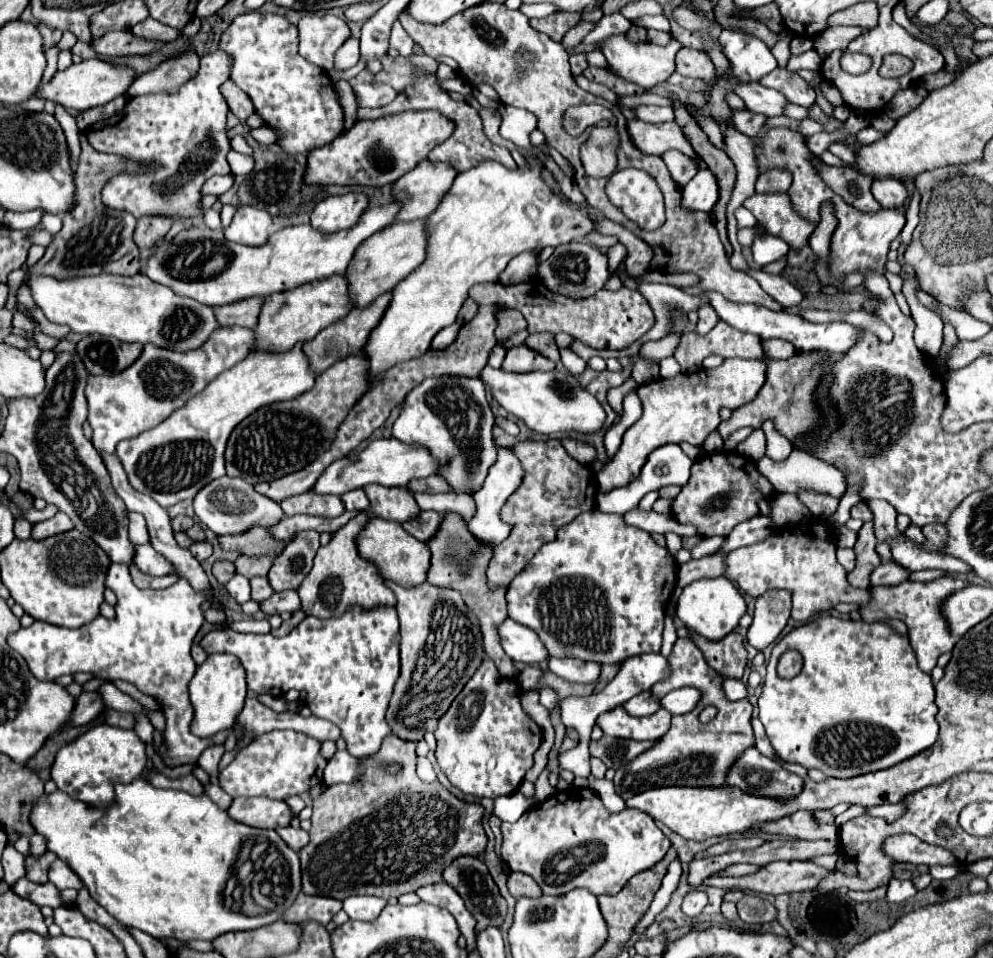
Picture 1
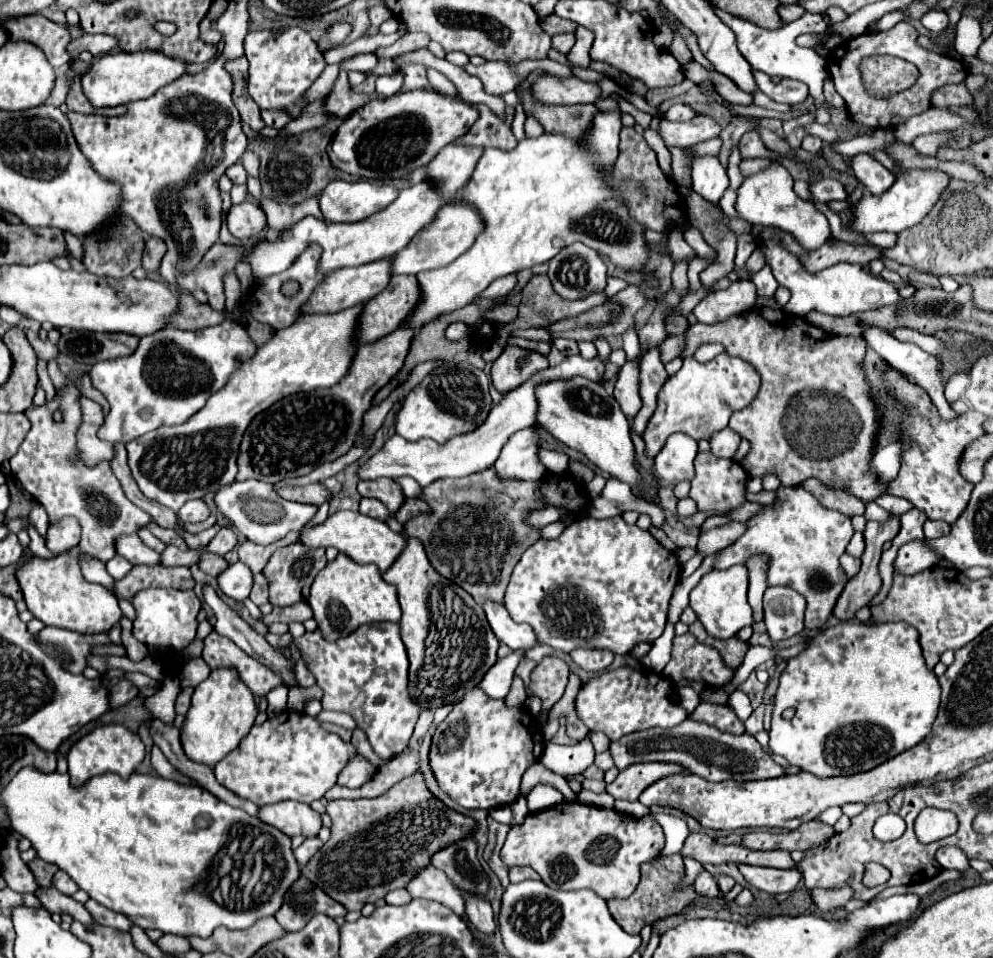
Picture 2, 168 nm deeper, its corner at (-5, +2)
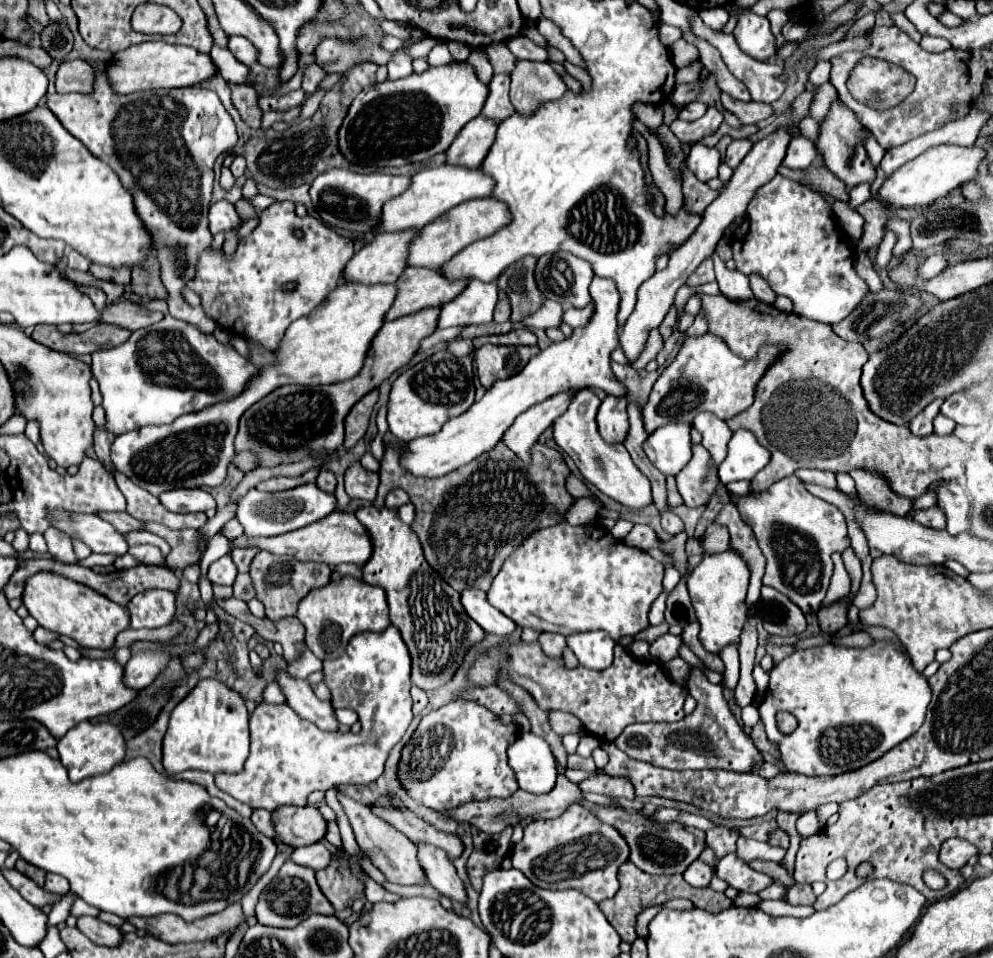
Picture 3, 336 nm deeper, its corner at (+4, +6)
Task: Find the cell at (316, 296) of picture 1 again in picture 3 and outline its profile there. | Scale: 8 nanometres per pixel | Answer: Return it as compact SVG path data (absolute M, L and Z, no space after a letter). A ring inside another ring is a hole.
M410 228L410 232L386 232L386 236L374 236L374 240L364 244L346 264L344 280L362 284L396 282L408 266L406 256L410 240L414 240L418 232L418 228Z

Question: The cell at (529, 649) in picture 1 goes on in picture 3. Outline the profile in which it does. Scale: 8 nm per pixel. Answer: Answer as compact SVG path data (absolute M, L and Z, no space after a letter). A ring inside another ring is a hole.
M466 588L460 592L460 602L466 610L466 614L486 632L496 636L510 636L516 628L516 624L506 618L502 612L498 612L494 606L488 604L486 592L478 588Z

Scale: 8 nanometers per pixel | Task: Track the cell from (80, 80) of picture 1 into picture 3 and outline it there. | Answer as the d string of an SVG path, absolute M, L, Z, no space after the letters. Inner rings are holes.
M142 42L130 46L114 56L114 62L108 66L106 74L110 84L118 94L132 94L142 90L158 90L158 88L186 88L198 86L204 80L210 80L218 72L210 54L202 54L190 46L166 44L166 42Z

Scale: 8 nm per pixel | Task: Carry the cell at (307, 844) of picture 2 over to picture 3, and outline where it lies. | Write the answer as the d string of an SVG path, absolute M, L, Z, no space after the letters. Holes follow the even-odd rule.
M322 842L294 848L294 852L292 852L292 862L308 866L312 870L326 868L326 864L330 864L330 860L332 860L332 852Z

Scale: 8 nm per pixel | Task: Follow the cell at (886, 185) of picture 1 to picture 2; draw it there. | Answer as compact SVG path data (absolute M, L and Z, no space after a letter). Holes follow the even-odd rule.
M857 154L849 158L849 162L853 166L855 176L863 182L869 194L883 194L895 182L895 174L867 154Z

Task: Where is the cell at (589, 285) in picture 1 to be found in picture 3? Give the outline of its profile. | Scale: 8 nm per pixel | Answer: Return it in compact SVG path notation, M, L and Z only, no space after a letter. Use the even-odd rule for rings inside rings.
M570 252L544 254L538 258L536 284L544 298L584 308L590 302L588 286L594 278L590 264Z

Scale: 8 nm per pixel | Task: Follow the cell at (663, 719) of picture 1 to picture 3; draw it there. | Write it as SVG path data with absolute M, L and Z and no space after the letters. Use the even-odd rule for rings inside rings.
M538 642L500 644L476 658L468 678L474 686L492 686L508 678L524 688L542 710L570 712L590 734L606 742L616 740L626 726L636 722L678 722L686 716L682 710L688 696L686 684L674 682L660 664L634 658L620 644L616 644L614 662L606 670L590 670L586 666L566 668L562 658L546 656Z

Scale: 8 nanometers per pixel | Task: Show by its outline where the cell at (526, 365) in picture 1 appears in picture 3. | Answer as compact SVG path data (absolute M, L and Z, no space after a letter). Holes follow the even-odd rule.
M482 346L474 350L476 372L480 384L490 388L500 378L510 378L518 374L532 356L540 352L538 346Z

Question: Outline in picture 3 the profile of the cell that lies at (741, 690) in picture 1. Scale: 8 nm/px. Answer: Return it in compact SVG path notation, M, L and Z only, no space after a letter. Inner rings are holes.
M754 704L742 708L742 722L744 722L746 730L752 730L758 720L760 720L760 716L758 716L758 708Z

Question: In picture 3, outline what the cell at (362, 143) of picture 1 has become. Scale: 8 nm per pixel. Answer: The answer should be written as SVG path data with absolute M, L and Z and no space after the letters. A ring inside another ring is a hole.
M468 62L430 66L422 74L386 80L364 88L350 104L340 128L342 154L360 166L404 166L424 162L450 148L458 132L476 118L490 88L476 76Z

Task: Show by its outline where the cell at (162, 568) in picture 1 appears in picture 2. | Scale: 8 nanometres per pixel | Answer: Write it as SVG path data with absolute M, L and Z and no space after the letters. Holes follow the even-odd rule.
M127 534L117 538L117 554L127 558L131 564L147 564L147 566L157 566L161 564L161 554L151 552L137 534Z

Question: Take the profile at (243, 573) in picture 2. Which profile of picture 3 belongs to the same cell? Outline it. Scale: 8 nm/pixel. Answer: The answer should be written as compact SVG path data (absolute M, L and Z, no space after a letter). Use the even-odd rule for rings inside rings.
M226 554L226 556L222 556L220 560L212 562L210 568L208 568L208 578L210 578L212 582L224 584L224 586L232 586L236 574L238 574L238 570L236 570L230 554Z

